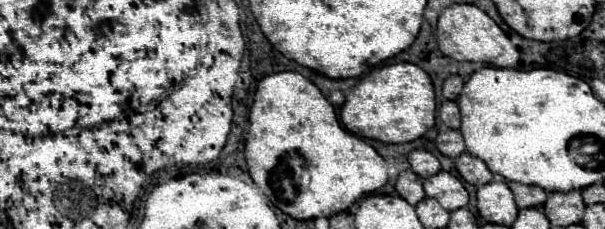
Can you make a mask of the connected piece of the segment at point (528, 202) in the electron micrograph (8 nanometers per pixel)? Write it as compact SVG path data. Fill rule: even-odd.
M509 181L507 187L511 189L511 193L513 193L515 203L517 203L519 209L525 209L525 207L541 207L545 203L547 193L541 187L521 185L521 183L513 183L513 181Z

